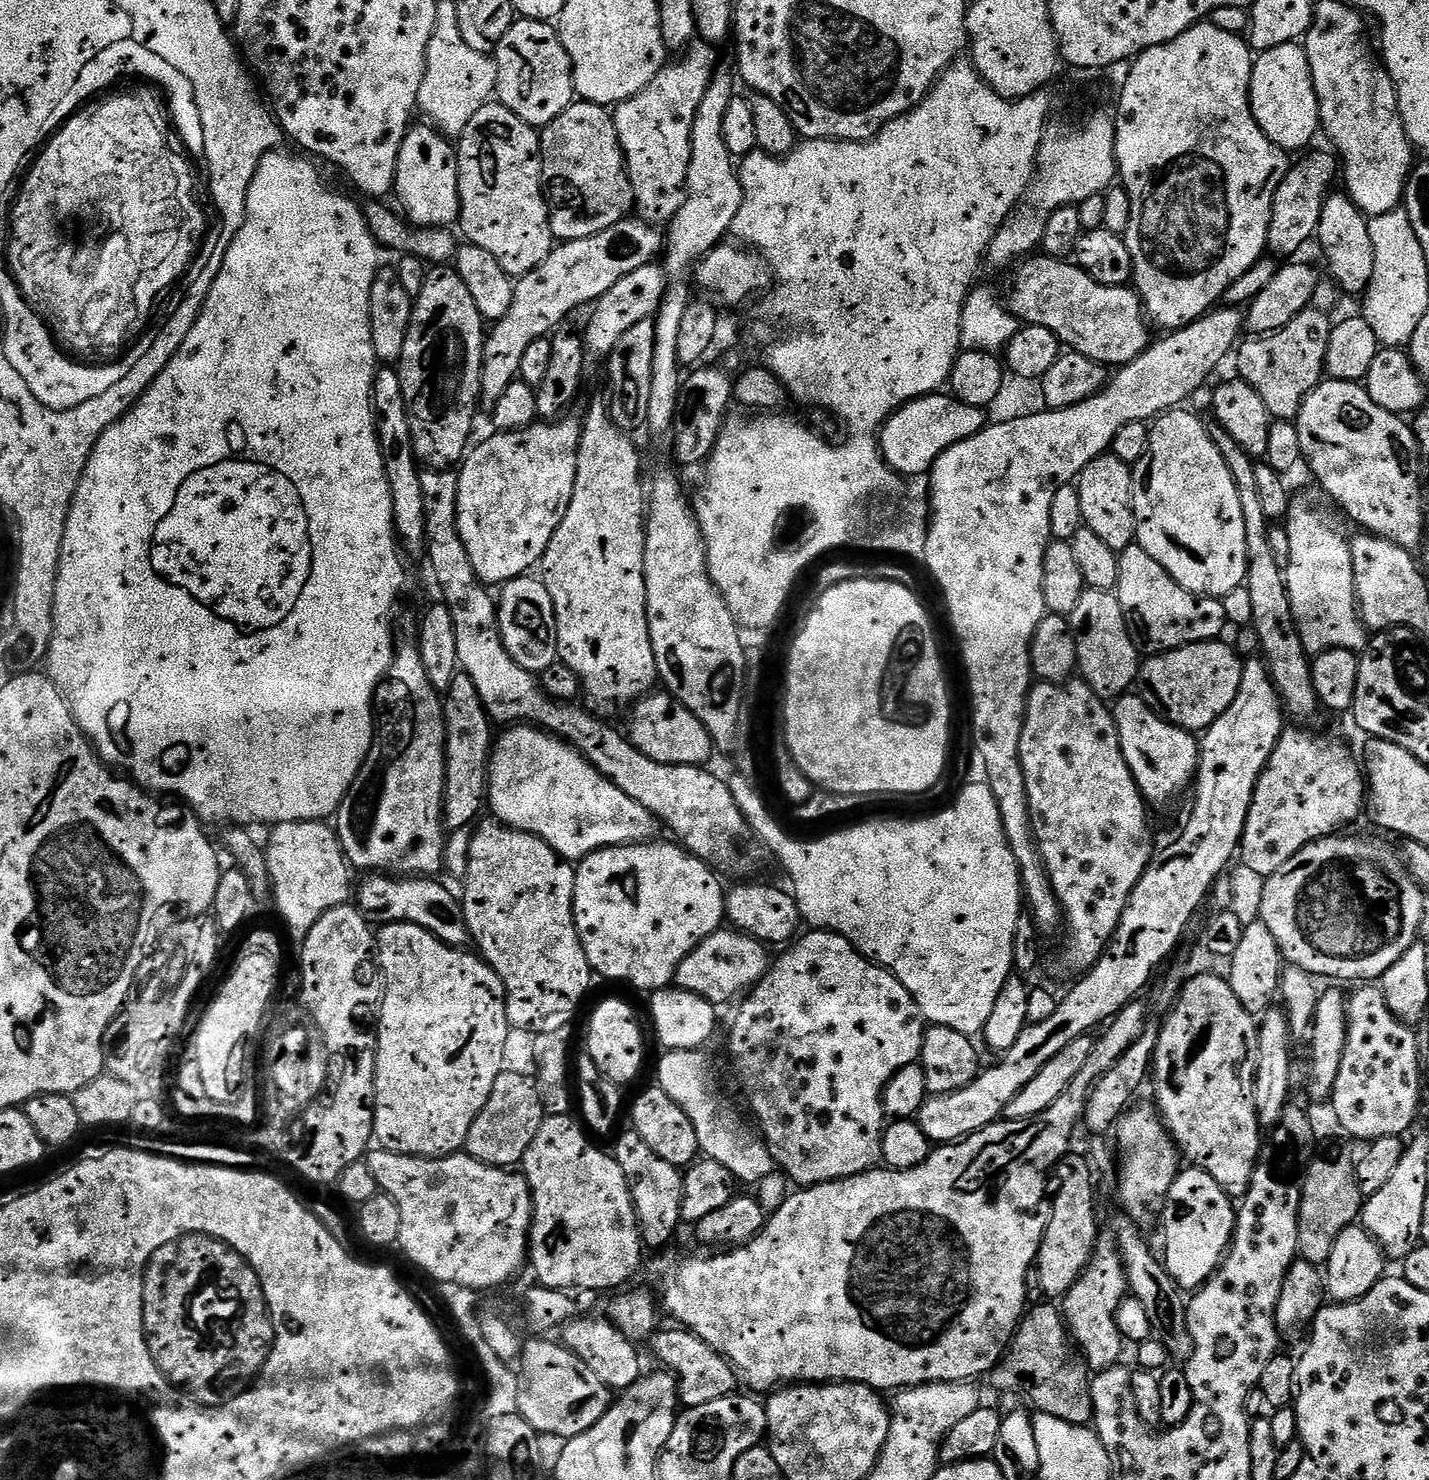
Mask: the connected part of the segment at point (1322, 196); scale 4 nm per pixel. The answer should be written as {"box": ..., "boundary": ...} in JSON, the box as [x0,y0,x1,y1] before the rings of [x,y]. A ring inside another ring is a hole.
{"box":[1267,151,1338,258],"boundary":[[[1309,151],[1308,157],[1305,160],[1300,160],[1289,167],[1286,178],[1282,178],[1282,182],[1278,186],[1278,190],[1274,194],[1274,206],[1272,207],[1272,221],[1270,222],[1270,230],[1268,231],[1268,247],[1267,251],[1273,257],[1281,258],[1280,256],[1288,256],[1284,258],[1292,258],[1296,255],[1295,252],[1303,246],[1309,239],[1310,241],[1315,237],[1316,227],[1322,218],[1322,206],[1324,201],[1330,195],[1332,183],[1337,183],[1338,180],[1338,160],[1331,151],[1328,152],[1312,152]]]}

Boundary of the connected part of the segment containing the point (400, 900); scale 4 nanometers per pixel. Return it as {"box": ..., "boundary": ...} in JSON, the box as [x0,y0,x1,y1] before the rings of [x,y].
{"box":[354,874,469,949],"boundary":[[[372,874],[359,881],[354,892],[354,904],[369,921],[403,922],[422,926],[444,944],[463,949],[469,943],[468,927],[464,921],[463,903],[436,878],[397,878],[392,874]]]}

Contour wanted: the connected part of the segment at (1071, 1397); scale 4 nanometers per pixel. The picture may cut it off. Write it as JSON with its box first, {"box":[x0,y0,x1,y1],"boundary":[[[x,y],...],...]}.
{"box":[990,1302,1092,1425],"boundary":[[[1052,1302],[1029,1307],[1016,1327],[1016,1334],[990,1379],[1000,1392],[1021,1392],[1036,1412],[1045,1412],[1063,1422],[1091,1425],[1092,1382],[1088,1361],[1080,1355],[1070,1339],[1061,1309]]]}

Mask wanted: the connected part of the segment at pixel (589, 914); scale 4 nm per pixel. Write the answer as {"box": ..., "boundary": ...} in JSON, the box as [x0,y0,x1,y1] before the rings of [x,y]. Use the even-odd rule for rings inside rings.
{"box":[572,843,726,994],"boundary":[[[660,843],[625,844],[618,848],[602,848],[598,852],[591,852],[589,856],[585,856],[583,860],[579,861],[576,868],[576,885],[572,899],[572,913],[576,919],[576,929],[580,935],[582,946],[586,950],[586,958],[590,962],[593,973],[597,977],[605,976],[608,980],[621,980],[624,984],[633,984],[634,987],[641,988],[645,994],[658,992],[661,988],[669,987],[676,979],[676,971],[682,958],[686,958],[686,954],[690,954],[706,938],[710,938],[710,934],[721,931],[726,920],[724,915],[726,888],[725,885],[720,885],[721,877],[703,860],[699,860],[697,856],[685,850],[679,843]]]}

